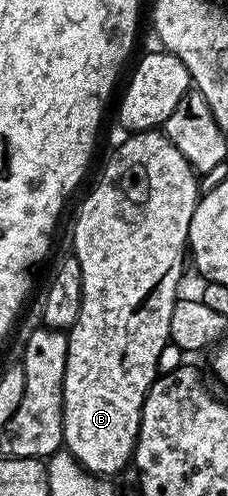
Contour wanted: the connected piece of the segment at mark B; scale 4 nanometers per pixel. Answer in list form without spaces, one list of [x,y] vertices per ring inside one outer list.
[[[135,131],[130,134],[128,141],[119,145],[119,150],[107,161],[95,190],[83,201],[79,214],[75,217],[75,234],[71,241],[75,244],[73,256],[81,267],[81,311],[75,324],[67,333],[67,358],[65,359],[65,379],[63,380],[63,445],[66,452],[71,453],[83,468],[104,479],[114,478],[114,473],[119,473],[123,468],[132,464],[135,455],[135,444],[139,438],[141,427],[141,413],[145,407],[145,397],[149,387],[155,382],[161,372],[163,348],[171,340],[170,319],[173,316],[174,303],[180,296],[179,280],[183,277],[183,260],[188,260],[189,223],[193,219],[193,211],[197,207],[201,196],[201,181],[185,155],[177,149],[174,143],[162,131]]]

